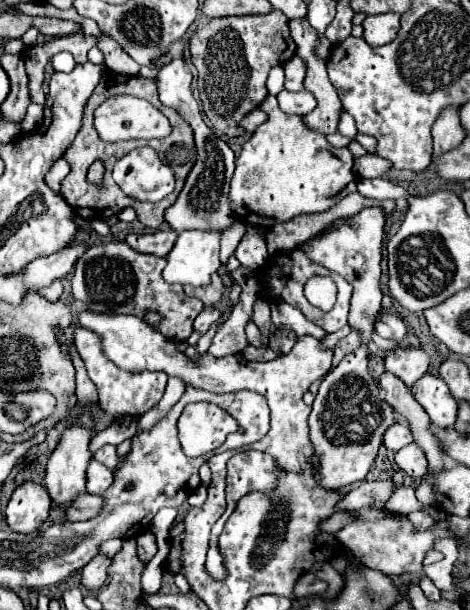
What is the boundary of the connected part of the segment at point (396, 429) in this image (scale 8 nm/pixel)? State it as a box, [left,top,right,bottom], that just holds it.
[383,423,413,451]

